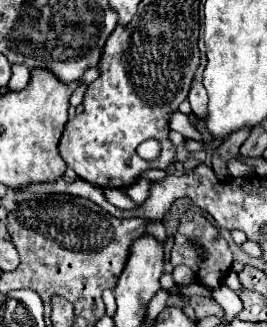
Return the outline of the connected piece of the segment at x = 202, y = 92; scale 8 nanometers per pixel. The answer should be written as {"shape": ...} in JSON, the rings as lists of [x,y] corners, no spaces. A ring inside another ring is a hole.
{"shape":[[[194,80],[192,88],[190,88],[190,96],[188,96],[190,104],[192,104],[192,112],[202,118],[204,112],[206,112],[206,102],[208,102],[208,96],[206,96],[206,88],[202,86],[202,82]]]}

